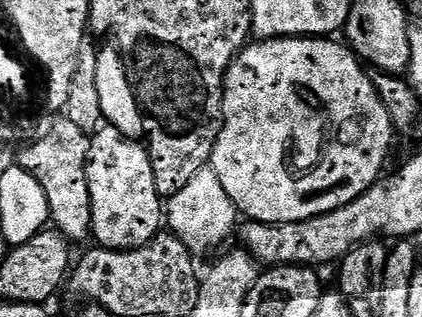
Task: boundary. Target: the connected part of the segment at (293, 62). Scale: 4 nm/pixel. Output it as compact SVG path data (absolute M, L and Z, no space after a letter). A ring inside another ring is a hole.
M285 37L283 39L265 39L252 41L233 59L224 74L224 117L220 124L220 136L212 150L210 166L218 173L222 189L230 193L237 212L241 216L258 223L297 223L330 213L350 201L354 201L363 191L371 189L373 183L381 178L380 170L388 159L388 150L392 147L394 128L386 105L382 105L380 94L376 91L373 76L366 70L365 64L343 42L335 43L332 37Z

